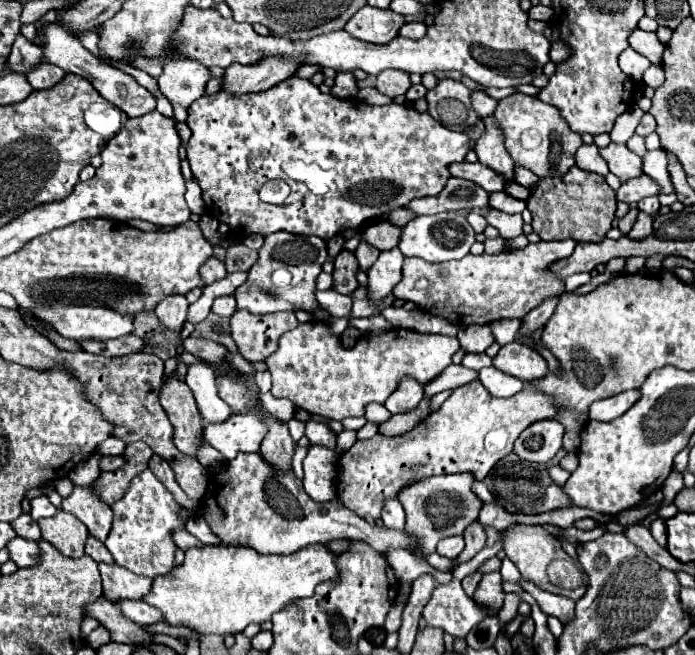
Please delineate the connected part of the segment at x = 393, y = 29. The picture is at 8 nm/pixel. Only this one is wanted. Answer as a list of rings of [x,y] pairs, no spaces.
[[[364,6],[348,20],[344,30],[350,36],[360,40],[366,40],[372,44],[386,44],[394,36],[398,36],[398,28],[402,24],[404,24],[404,16],[392,10]]]

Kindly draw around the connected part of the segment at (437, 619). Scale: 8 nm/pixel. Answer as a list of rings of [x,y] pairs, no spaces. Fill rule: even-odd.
[[[498,540],[492,548],[482,548],[472,560],[458,565],[453,570],[453,579],[450,584],[438,584],[438,586],[436,586],[436,590],[434,590],[434,594],[432,594],[432,598],[430,598],[430,602],[426,604],[424,614],[422,614],[429,625],[440,627],[455,638],[466,638],[468,632],[470,632],[476,624],[480,624],[484,618],[488,618],[488,616],[494,614],[490,608],[480,606],[480,604],[476,604],[476,600],[472,600],[470,596],[466,596],[466,592],[464,592],[462,586],[460,586],[460,580],[463,580],[464,577],[475,572],[488,558],[496,556],[500,548],[502,548],[500,540]]]

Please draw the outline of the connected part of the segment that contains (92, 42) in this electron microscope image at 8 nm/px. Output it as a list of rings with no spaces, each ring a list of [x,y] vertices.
[[[93,31],[79,32],[77,34],[82,45],[92,52],[95,56],[102,59],[98,48],[99,36]]]

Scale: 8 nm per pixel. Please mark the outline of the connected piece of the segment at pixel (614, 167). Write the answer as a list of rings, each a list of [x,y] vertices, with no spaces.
[[[608,144],[600,150],[600,154],[608,162],[610,172],[620,178],[620,182],[626,182],[642,174],[642,158],[622,144]]]

